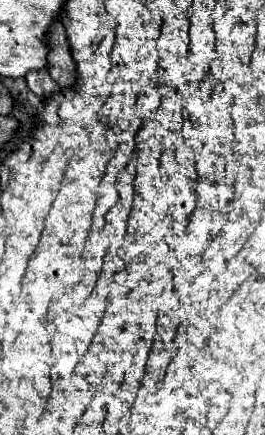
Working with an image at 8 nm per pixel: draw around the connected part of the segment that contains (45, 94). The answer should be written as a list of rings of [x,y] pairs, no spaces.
[[[32,71],[26,75],[26,83],[30,91],[34,91],[42,101],[46,101],[50,95],[54,95],[60,87],[54,83],[54,79],[48,75],[48,71]]]

